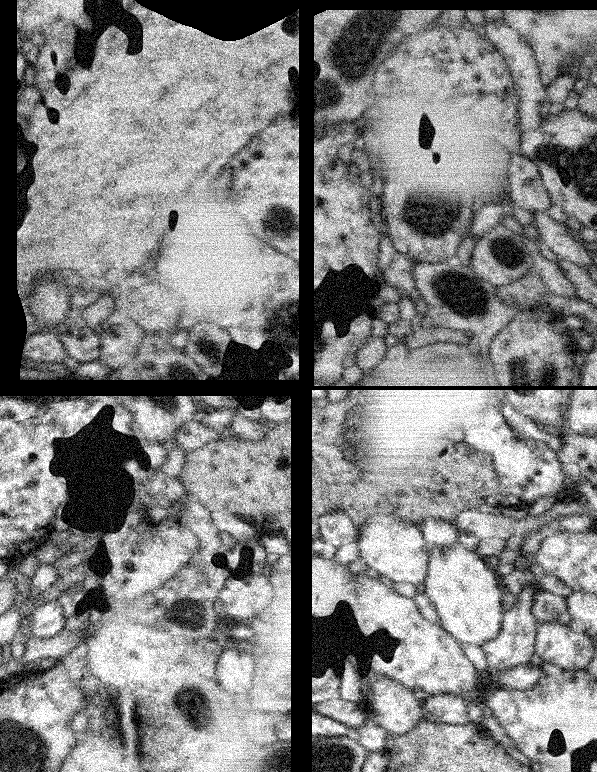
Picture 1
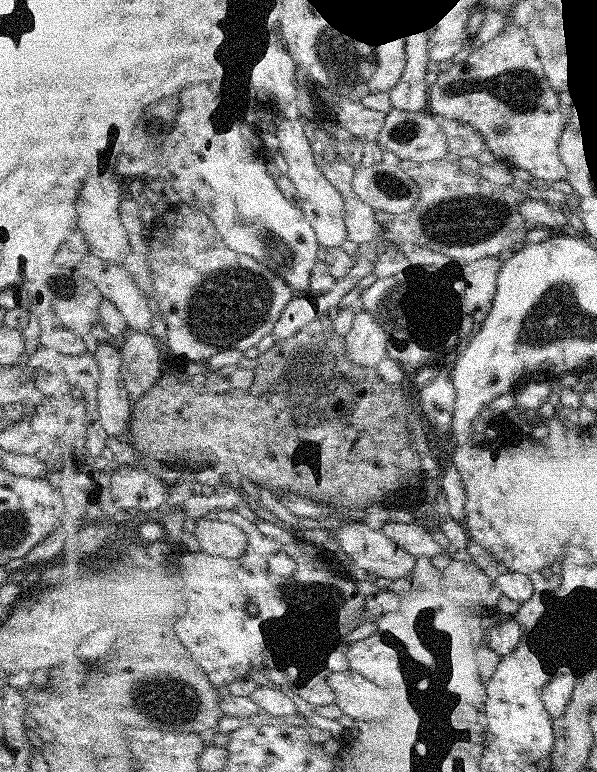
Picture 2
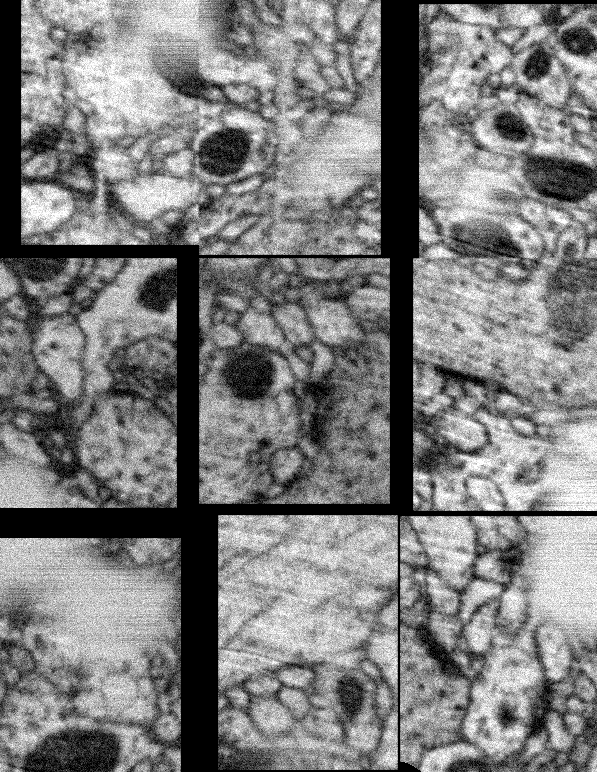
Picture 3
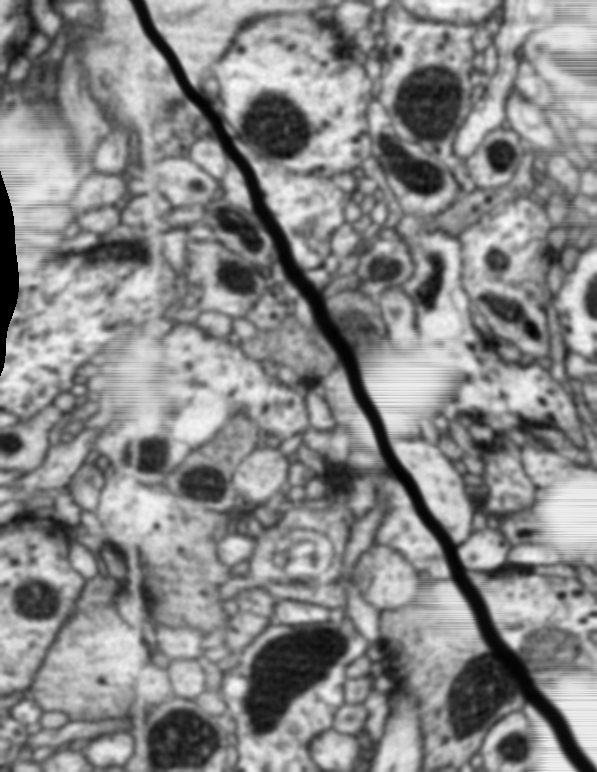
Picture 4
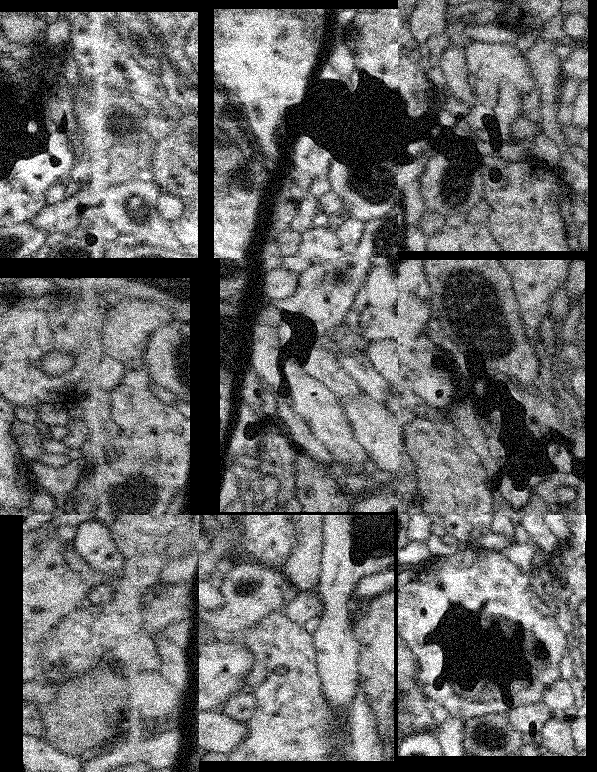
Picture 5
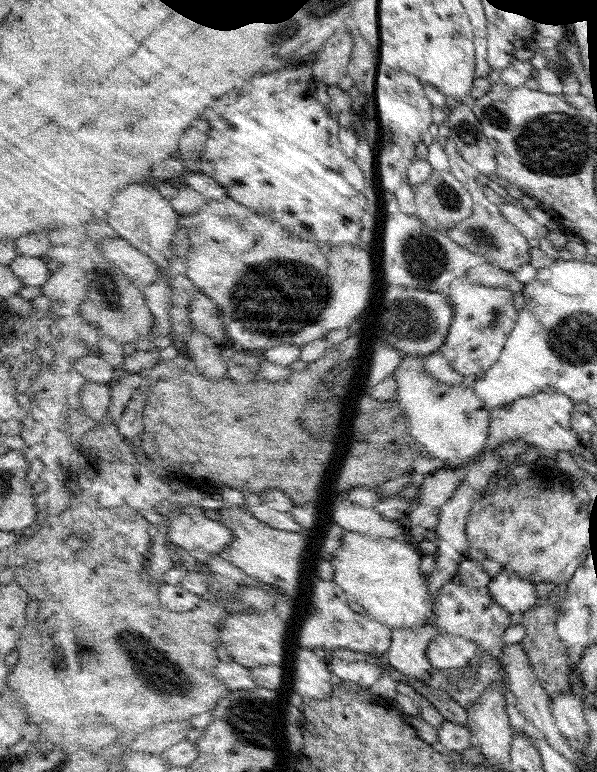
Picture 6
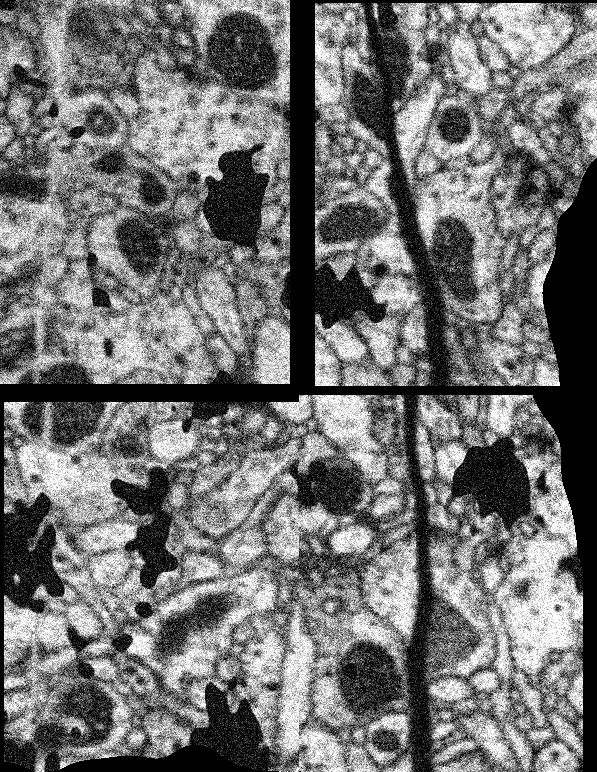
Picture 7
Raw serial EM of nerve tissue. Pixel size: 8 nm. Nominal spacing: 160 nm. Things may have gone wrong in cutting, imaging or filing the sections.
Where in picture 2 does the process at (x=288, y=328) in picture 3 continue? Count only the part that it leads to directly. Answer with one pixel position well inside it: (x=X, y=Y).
(x=315, y=689)

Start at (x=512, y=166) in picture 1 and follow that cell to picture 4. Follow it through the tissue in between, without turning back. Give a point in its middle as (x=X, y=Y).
(x=533, y=87)

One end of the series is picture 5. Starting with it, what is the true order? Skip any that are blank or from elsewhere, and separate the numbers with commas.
5, 7, 4, 1, 6, 3, 2

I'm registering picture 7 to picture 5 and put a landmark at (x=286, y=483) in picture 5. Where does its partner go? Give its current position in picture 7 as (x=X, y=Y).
(x=243, y=434)

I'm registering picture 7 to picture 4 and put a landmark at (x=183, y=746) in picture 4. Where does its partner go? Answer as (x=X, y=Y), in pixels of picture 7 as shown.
(x=79, y=704)

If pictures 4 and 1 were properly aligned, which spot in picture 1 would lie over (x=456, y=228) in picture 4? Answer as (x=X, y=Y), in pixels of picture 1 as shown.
(x=483, y=330)

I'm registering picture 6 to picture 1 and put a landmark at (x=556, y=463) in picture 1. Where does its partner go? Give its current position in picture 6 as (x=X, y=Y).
(x=500, y=420)

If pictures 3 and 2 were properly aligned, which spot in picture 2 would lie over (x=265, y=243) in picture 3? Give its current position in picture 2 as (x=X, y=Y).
(x=59, y=619)

